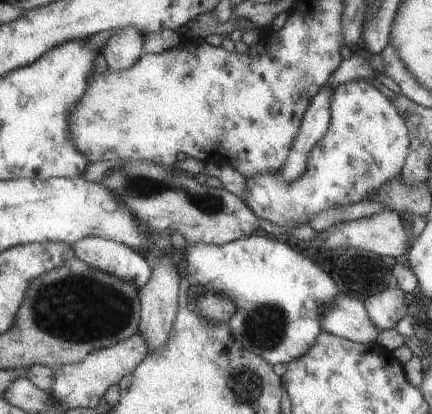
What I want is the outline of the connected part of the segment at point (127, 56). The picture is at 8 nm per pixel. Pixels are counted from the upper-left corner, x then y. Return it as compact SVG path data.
M118 27L106 45L103 55L111 70L131 68L143 54L144 35L133 27Z

